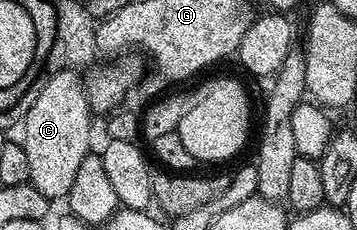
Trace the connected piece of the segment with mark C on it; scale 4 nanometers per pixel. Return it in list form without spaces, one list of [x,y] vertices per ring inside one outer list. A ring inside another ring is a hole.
[[[71,68],[62,69],[60,72],[53,72],[41,83],[41,93],[38,94],[34,106],[26,114],[22,123],[24,137],[22,143],[26,150],[26,162],[30,162],[29,181],[42,194],[48,196],[49,201],[56,202],[56,199],[67,197],[70,186],[74,186],[74,178],[78,175],[78,166],[82,166],[82,158],[90,154],[88,148],[92,144],[92,119],[94,113],[92,105],[88,103],[88,89],[79,71]]]

